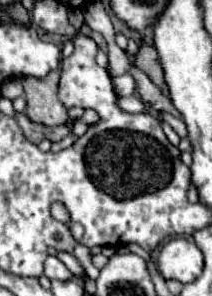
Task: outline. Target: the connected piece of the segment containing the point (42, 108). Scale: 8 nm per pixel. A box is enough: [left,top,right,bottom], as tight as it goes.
[25,73,67,125]

